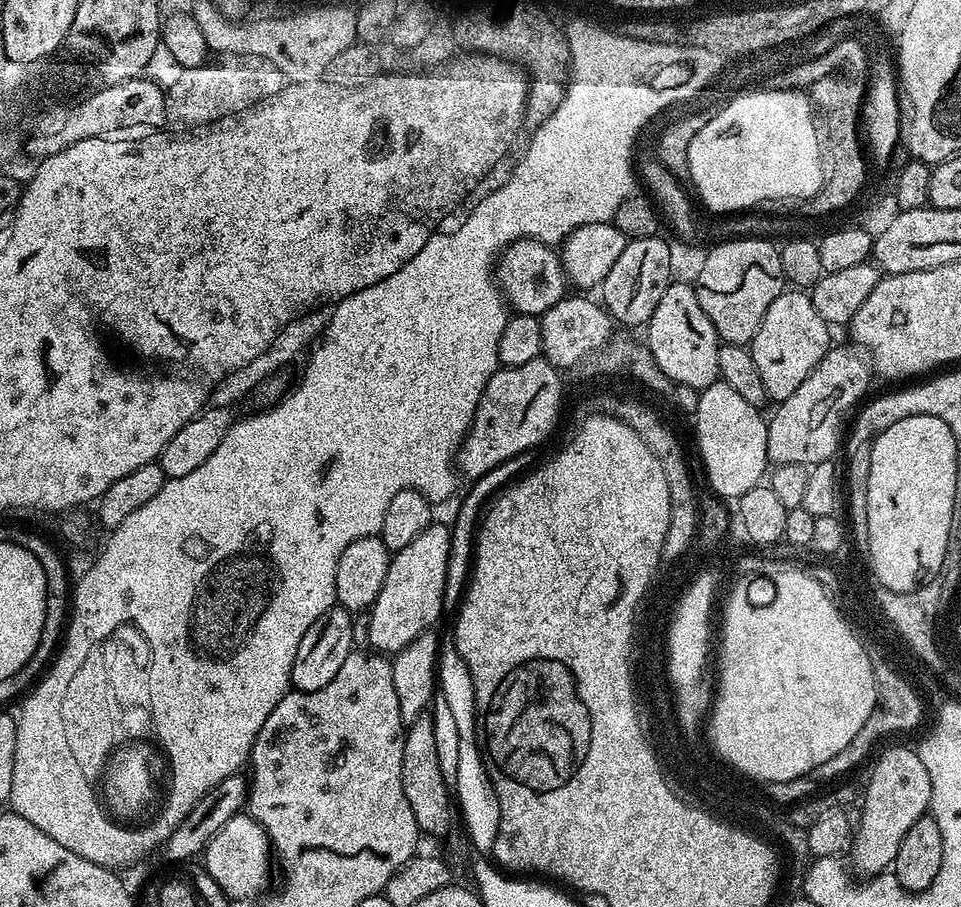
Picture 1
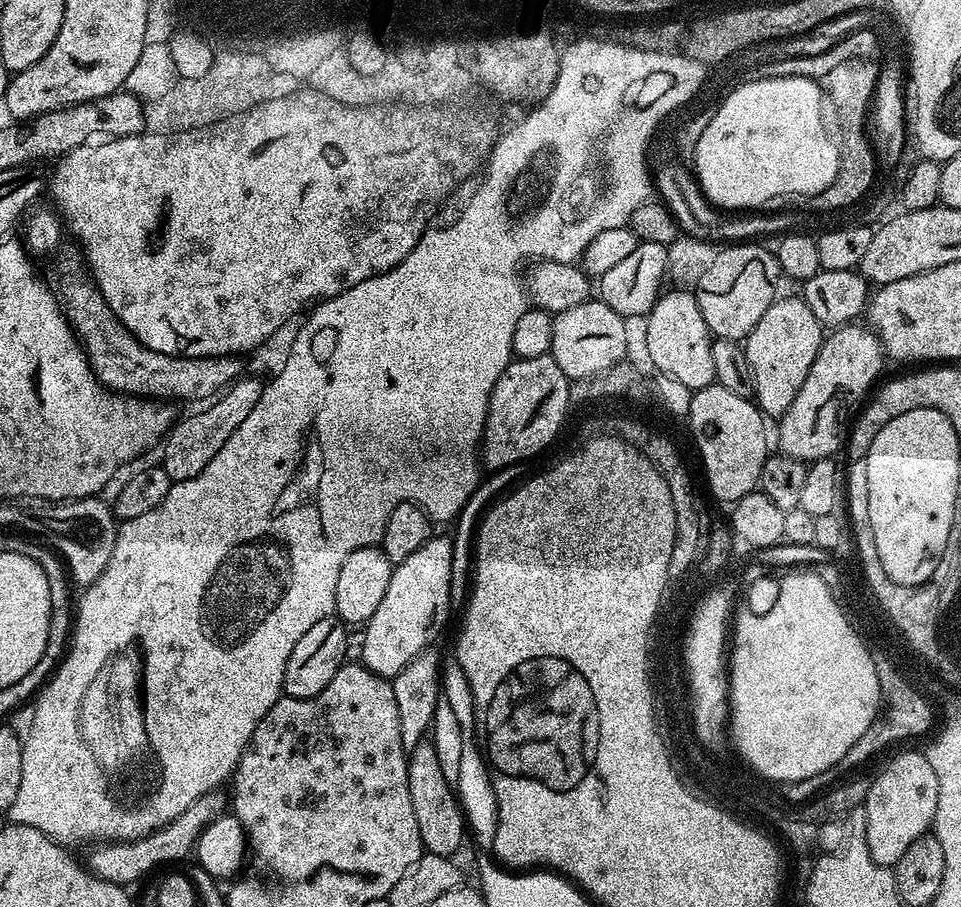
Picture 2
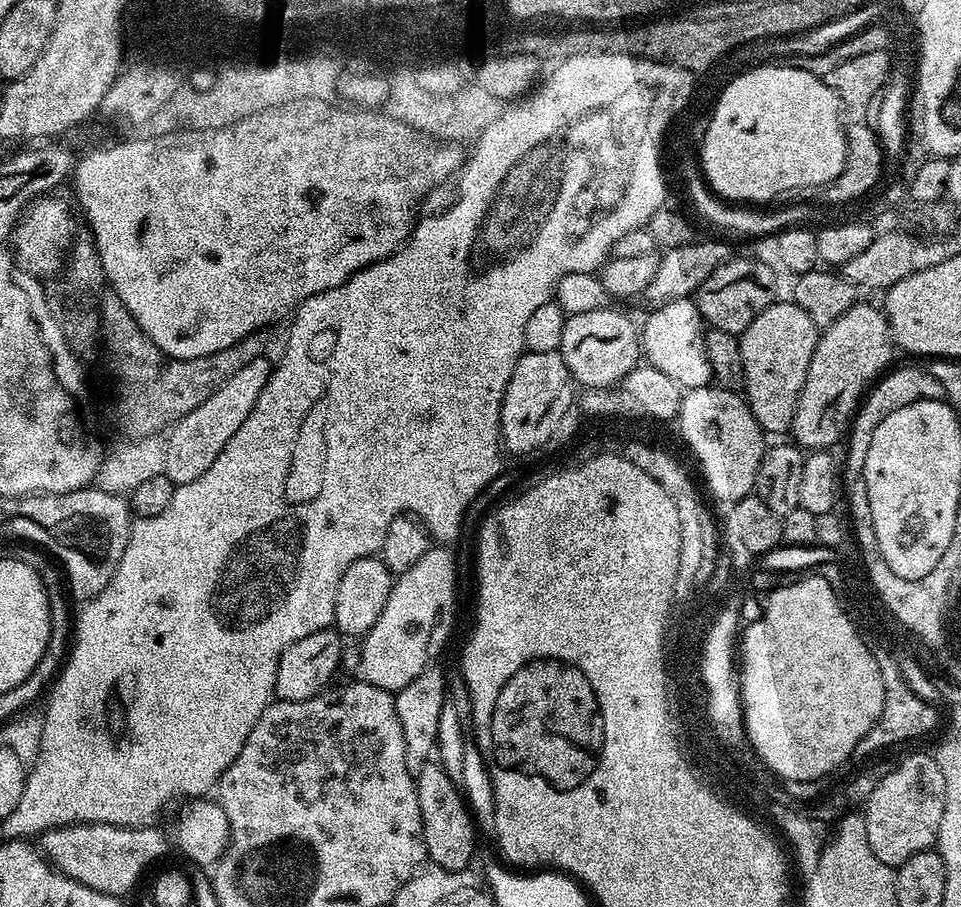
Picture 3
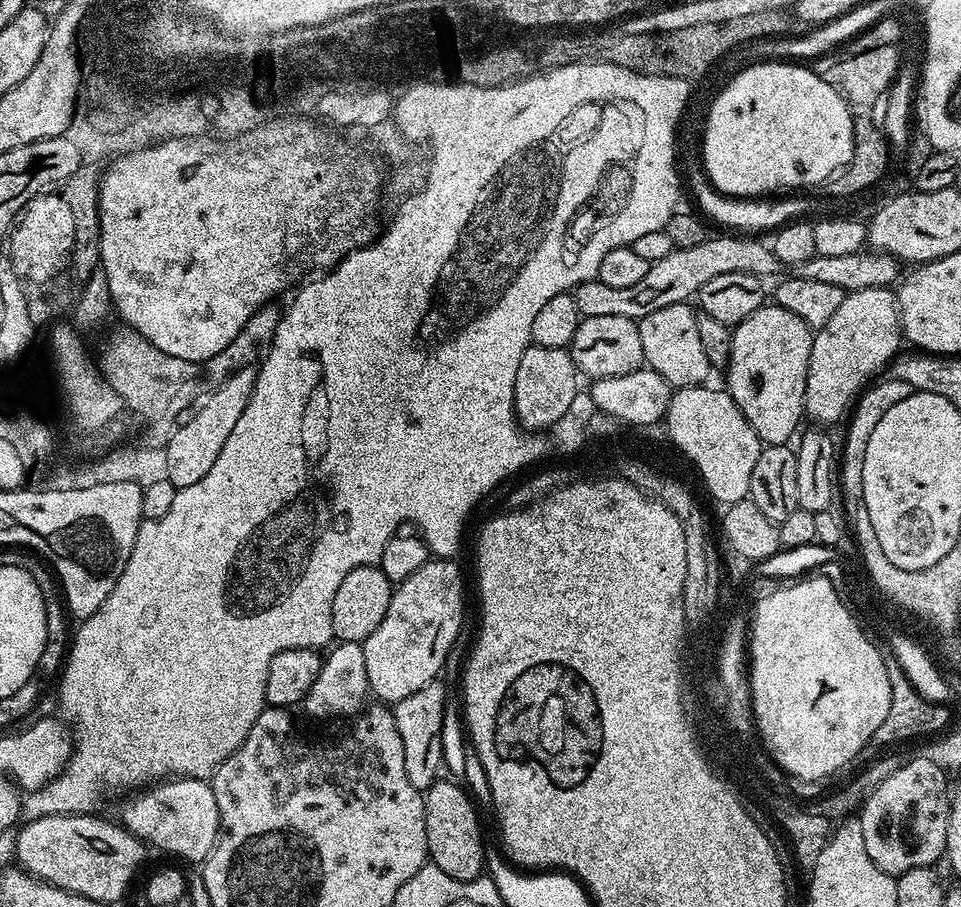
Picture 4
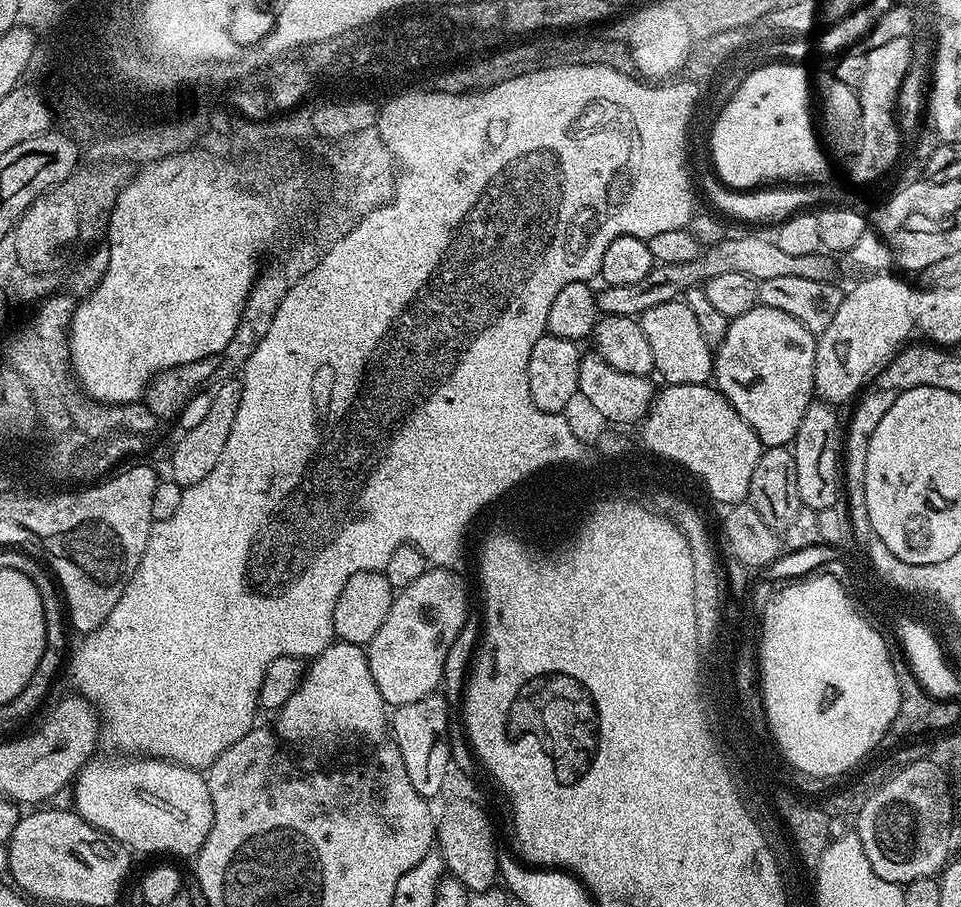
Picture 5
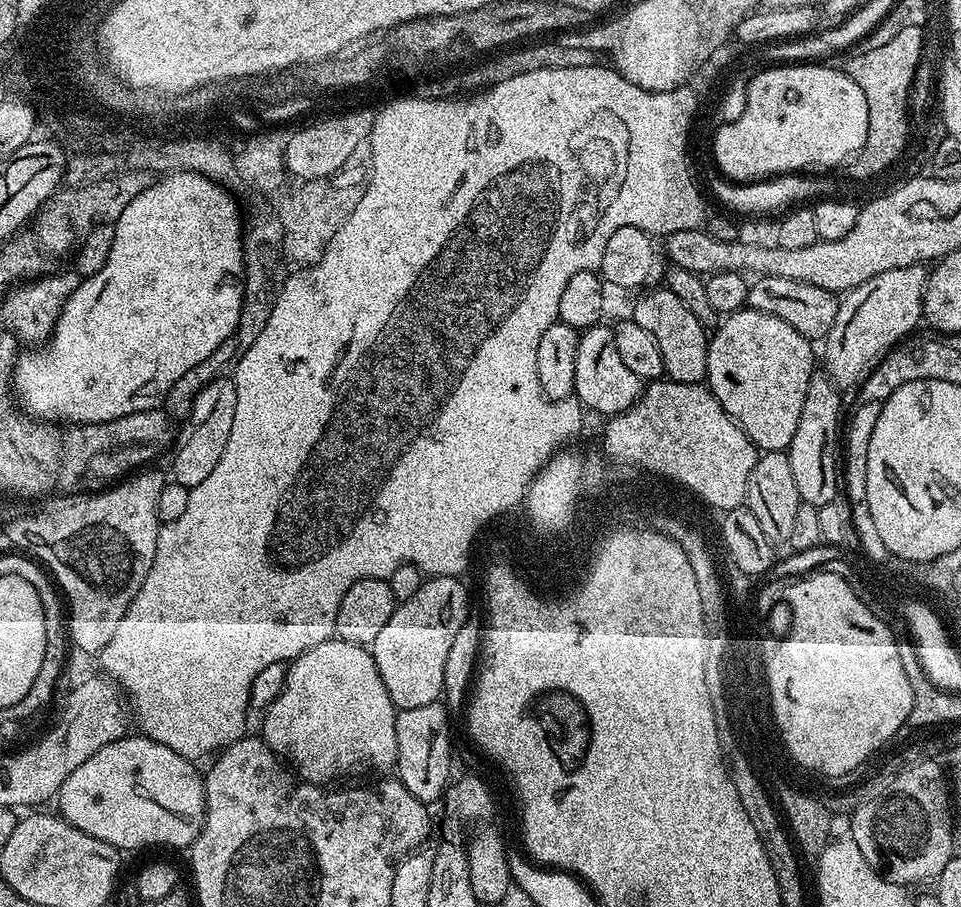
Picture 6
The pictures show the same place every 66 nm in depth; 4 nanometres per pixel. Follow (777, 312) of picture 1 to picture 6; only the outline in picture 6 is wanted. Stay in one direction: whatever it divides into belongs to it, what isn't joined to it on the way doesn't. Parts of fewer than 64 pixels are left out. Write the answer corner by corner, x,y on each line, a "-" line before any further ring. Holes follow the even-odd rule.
743,307
739,312
729,312
719,321
718,327
711,333
706,358
706,386
718,398
722,410
750,438
761,453
783,452
798,430
798,418
802,414
802,402
806,402
808,387
814,375
812,369
813,341
807,340
790,322
774,318
769,312
759,312
750,307

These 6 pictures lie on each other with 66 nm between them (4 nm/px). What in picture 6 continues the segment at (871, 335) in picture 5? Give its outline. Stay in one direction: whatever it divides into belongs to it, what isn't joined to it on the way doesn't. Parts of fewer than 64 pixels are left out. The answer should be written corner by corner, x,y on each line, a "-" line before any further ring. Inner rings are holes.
923,263
911,264
898,270
886,270
886,274
878,274
862,286
852,289
841,299
838,318
834,318
834,326
822,341
824,347
824,368
829,380
841,389
859,385
872,373
880,359
901,340
917,331
916,323
921,323
924,311
924,288
928,284
929,269

